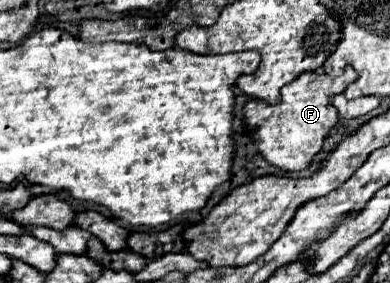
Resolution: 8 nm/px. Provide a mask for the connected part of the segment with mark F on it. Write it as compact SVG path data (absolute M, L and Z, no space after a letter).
M348 67L340 77L330 77L322 71L300 75L296 81L282 87L282 101L278 105L266 105L264 101L248 101L244 107L244 121L248 133L258 139L260 153L268 163L282 171L304 171L312 165L320 153L330 129L338 125L338 113L330 97L344 93L350 83L358 79L358 73Z

